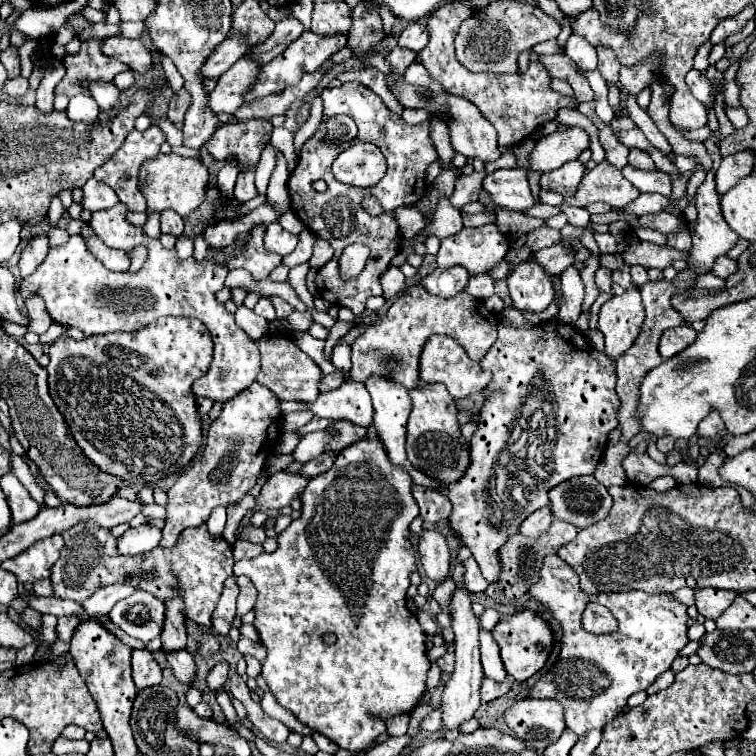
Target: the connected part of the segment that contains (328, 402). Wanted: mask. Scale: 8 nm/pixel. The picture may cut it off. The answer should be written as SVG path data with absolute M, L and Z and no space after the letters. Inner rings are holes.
M348 381L342 387L320 393L314 403L306 403L308 411L312 411L316 417L324 417L330 421L336 419L348 419L352 423L362 423L364 427L372 425L372 403L370 393L366 393L364 383Z

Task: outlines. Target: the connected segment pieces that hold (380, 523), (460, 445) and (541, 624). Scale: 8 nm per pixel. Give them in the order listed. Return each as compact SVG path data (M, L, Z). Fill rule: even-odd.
M368 437L368 439L364 439L364 443L356 443L356 447L348 447L348 451L344 451L344 455L338 455L334 465L326 473L310 479L310 483L306 485L306 489L302 491L302 497L300 497L302 499L302 517L292 521L290 527L278 535L278 549L274 553L264 551L262 555L258 555L254 559L238 561L234 565L234 573L248 575L258 591L256 605L254 605L254 613L256 613L254 627L260 633L262 645L268 649L268 657L262 663L262 677L266 679L270 691L274 693L278 703L282 707L290 709L304 725L326 735L338 747L354 751L354 753L370 747L370 743L386 731L386 719L400 715L400 713L410 713L418 705L422 693L426 691L426 675L432 665L424 651L426 633L420 629L416 615L410 613L410 609L406 607L406 589L410 585L410 573L416 571L416 553L410 545L408 535L410 535L410 523L418 515L418 505L412 497L410 487L412 487L410 475L402 467L396 467L390 463L382 443L376 437ZM324 633L334 633L338 641L334 645L326 645L322 641Z
M424 383L410 391L412 399L412 413L408 419L408 439L406 439L406 453L414 467L420 467L426 475L436 475L440 483L450 485L458 481L470 459L468 443L464 441L460 427L458 427L458 415L456 407L452 407L454 397L448 393L448 389L442 383Z
M520 611L512 617L498 621L492 629L492 637L500 647L500 659L504 663L504 669L514 681L526 681L536 671L540 671L548 659L554 641L550 625L544 619L540 619L534 611Z

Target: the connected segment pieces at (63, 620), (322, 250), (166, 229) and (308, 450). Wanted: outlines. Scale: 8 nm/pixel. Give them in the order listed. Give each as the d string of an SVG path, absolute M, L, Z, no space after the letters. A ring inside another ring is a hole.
M58 617L58 625L56 625L56 635L58 635L58 639L60 641L64 641L64 643L68 643L70 639L72 639L72 631L74 631L74 627L80 623L80 619L78 617Z
M316 239L316 243L314 243L314 251L312 251L312 257L308 259L310 269L318 269L318 267L322 267L326 261L332 259L332 255L334 255L332 247L330 247L324 239Z
M164 211L164 215L160 215L160 221L162 221L162 233L170 233L174 237L180 237L182 235L184 221L174 211Z
M318 431L318 433L310 433L310 435L302 437L300 443L296 445L296 449L292 451L294 461L306 463L306 461L318 457L320 451L324 449L324 439L328 439L328 431Z

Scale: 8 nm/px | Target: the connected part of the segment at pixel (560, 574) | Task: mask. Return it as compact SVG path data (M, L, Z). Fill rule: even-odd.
M548 555L542 559L542 571L540 579L532 585L530 597L538 603L542 603L552 619L562 629L562 645L556 665L542 675L536 685L530 689L530 697L538 699L556 699L564 707L564 719L566 729L576 733L578 737L586 735L590 729L602 729L606 723L610 723L622 709L626 707L626 699L636 691L646 691L660 673L668 671L672 667L672 661L678 657L680 649L688 643L686 637L686 605L676 603L668 595L650 595L644 591L628 591L628 593L598 593L598 595L584 595L578 585L578 575L572 567L568 567L558 555ZM588 601L596 601L614 615L618 621L618 627L614 633L588 633L582 627L582 613L588 605Z

